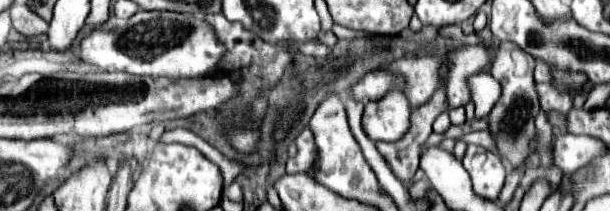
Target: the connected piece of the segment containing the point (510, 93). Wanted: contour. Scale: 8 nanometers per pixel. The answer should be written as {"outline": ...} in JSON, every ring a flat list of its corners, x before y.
{"outline":[[504,42,498,52,496,52,496,60,490,66,490,74,502,84,502,96,500,102,496,102,496,106,490,110,488,114,488,130,494,136,496,142,496,152,510,162,512,168,520,168,526,164,528,156,532,154,532,140,534,140,534,120,538,116,538,94,534,90,534,78,532,78,532,70,534,70,534,58,530,54,526,54,524,50,520,50,516,44,512,42]]}

